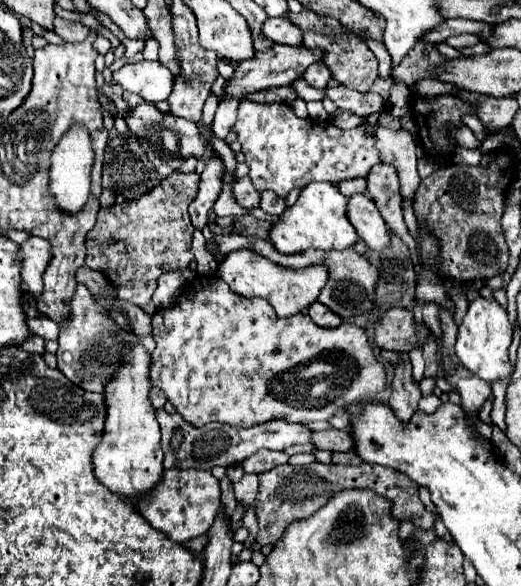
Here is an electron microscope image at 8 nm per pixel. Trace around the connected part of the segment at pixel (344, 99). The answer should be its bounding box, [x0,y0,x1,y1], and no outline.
[324,85,386,117]

